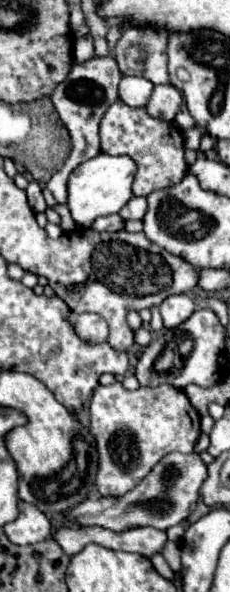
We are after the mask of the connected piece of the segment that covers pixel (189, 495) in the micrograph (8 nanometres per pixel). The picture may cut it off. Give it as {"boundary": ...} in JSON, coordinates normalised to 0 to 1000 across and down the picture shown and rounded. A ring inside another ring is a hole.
{"boundary":[[[730,765],[548,840],[374,843],[287,867],[287,877],[348,890],[452,890],[530,900],[583,890],[670,890],[722,897],[800,880],[870,846],[870,823],[896,813],[896,782],[861,765]],[[757,796],[757,802],[739,802]]]}

